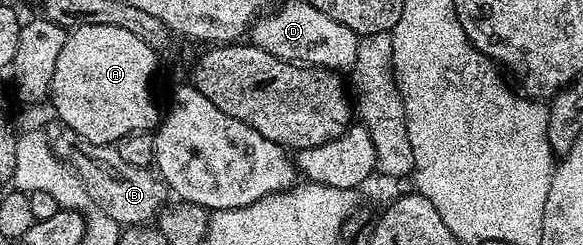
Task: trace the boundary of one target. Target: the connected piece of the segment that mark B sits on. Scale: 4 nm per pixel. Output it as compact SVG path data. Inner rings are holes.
M60 122L46 128L45 135L58 158L68 163L79 176L92 207L103 211L122 226L144 225L152 221L168 203L169 189L160 175L148 167L138 168L125 163L116 145L99 145L84 140Z

